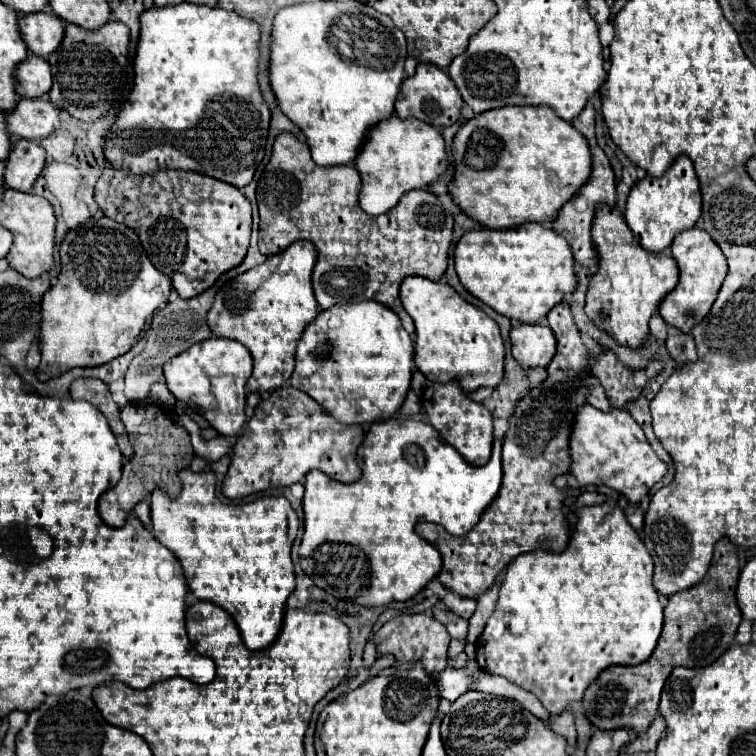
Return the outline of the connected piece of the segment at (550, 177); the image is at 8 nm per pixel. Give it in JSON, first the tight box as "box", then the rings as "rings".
{"box":[449,107,591,229],"rings":[[[499,107],[465,121],[451,145],[455,175],[449,183],[453,203],[473,221],[487,229],[509,229],[529,221],[553,221],[563,203],[579,191],[591,175],[589,145],[579,131],[551,111],[551,107]]]}

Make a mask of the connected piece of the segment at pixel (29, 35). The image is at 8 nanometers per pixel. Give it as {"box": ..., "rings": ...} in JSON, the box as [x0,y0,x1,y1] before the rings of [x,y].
{"box":[19,13,63,57],"rings":[[[53,13],[23,15],[19,17],[19,33],[31,53],[49,57],[63,39],[63,21]]]}

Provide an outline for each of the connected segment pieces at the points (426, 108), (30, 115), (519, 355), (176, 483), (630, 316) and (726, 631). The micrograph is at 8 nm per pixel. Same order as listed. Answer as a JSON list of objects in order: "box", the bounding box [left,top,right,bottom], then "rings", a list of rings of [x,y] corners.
[{"box":[395,63,463,127],"rings":[[[419,63],[415,75],[403,79],[399,95],[395,99],[395,111],[399,117],[403,119],[415,117],[433,127],[447,127],[447,125],[457,123],[461,107],[463,107],[463,99],[455,83],[451,83],[451,77],[443,69],[435,67],[433,63]]]},{"box":[7,99,59,141],"rings":[[[21,99],[17,103],[17,107],[7,113],[7,131],[13,137],[19,139],[29,139],[29,141],[39,141],[47,135],[51,135],[51,131],[55,131],[59,127],[59,109],[49,101],[49,99]]]},{"box":[511,323,555,367],"rings":[[[521,323],[511,329],[511,351],[523,367],[547,367],[555,355],[555,337],[547,325]]]},{"box":[99,401,195,527],"rings":[[[141,401],[135,405],[125,405],[121,409],[121,421],[125,423],[125,431],[129,437],[131,447],[135,449],[135,455],[131,461],[123,465],[123,477],[121,481],[99,499],[99,517],[109,527],[123,527],[127,515],[133,511],[133,507],[147,499],[155,489],[167,491],[169,497],[177,497],[181,491],[179,471],[189,467],[195,453],[189,441],[189,433],[173,421],[161,407]]]},{"box":[585,203,677,349],"rings":[[[599,203],[595,209],[591,241],[597,251],[599,269],[589,281],[585,313],[599,329],[617,339],[617,343],[637,349],[649,335],[649,319],[657,311],[657,303],[677,285],[677,263],[671,255],[645,251],[629,231],[619,209],[605,203]]]},{"box":[581,537,741,733],"rings":[[[727,537],[719,539],[713,551],[713,567],[709,567],[705,579],[699,585],[669,597],[669,603],[665,607],[663,633],[653,655],[635,667],[607,667],[587,687],[581,703],[591,725],[601,731],[625,727],[633,729],[635,733],[647,731],[657,715],[659,695],[671,671],[679,665],[707,667],[729,649],[741,623],[741,611],[735,599],[739,571],[741,567],[737,561],[735,545]]]}]

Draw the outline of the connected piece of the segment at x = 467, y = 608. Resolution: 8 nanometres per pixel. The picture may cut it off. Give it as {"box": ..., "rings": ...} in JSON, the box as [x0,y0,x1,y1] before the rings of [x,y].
{"box":[445,593,477,619],"rings":[[[447,593],[445,597],[445,605],[455,611],[459,617],[465,617],[465,619],[471,619],[471,615],[475,613],[475,607],[477,607],[477,601],[475,599],[467,599],[467,597],[461,597],[461,595],[455,595],[455,593]]]}

